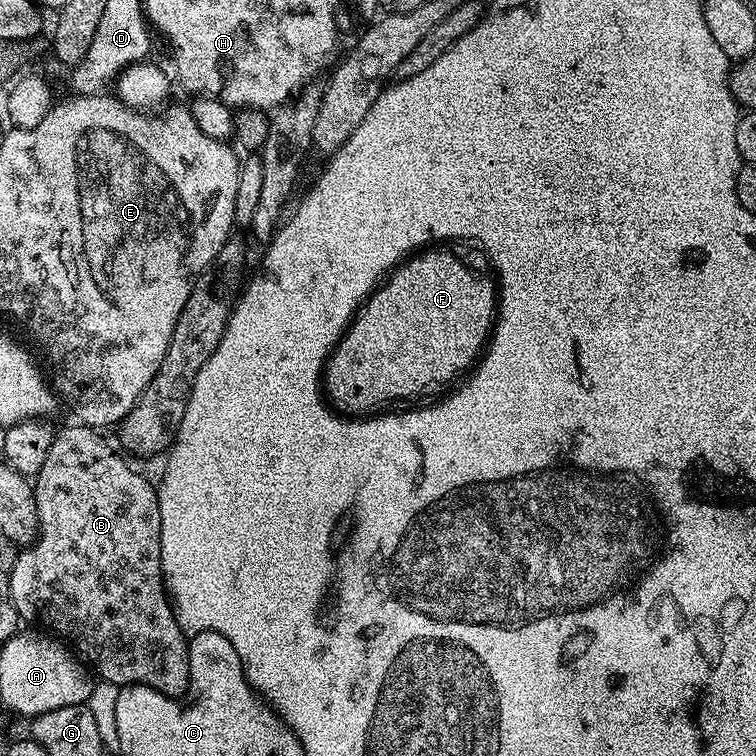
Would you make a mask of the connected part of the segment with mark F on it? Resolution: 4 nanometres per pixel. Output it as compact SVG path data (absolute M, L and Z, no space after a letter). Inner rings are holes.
M432 250L405 259L368 297L367 307L388 308L388 312L361 311L340 337L340 343L333 348L324 365L322 388L337 413L368 414L383 409L380 407L391 400L420 396L439 384L450 383L455 376L463 377L477 363L494 327L497 289L493 281L491 284L478 273L471 272L458 257L448 252L428 251Z

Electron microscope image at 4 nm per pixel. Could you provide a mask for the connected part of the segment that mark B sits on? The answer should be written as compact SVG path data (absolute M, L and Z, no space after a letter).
M72 422L69 428L64 428L61 432L59 429L53 435L50 454L46 454L46 462L42 466L40 473L34 478L40 531L36 533L36 538L31 544L16 553L16 561L10 570L10 598L13 606L16 607L17 617L21 621L45 620L53 628L49 629L57 637L70 642L73 649L83 653L87 663L91 665L99 679L101 676L102 679L116 684L115 686L144 684L147 688L153 688L167 696L182 698L187 694L188 683L190 682L188 640L186 639L186 633L180 628L180 623L176 621L176 613L166 591L164 571L160 561L160 531L162 530L160 494L157 485L153 481L151 484L142 473L135 472L100 436L103 435L97 429L89 428L87 424L79 422Z

